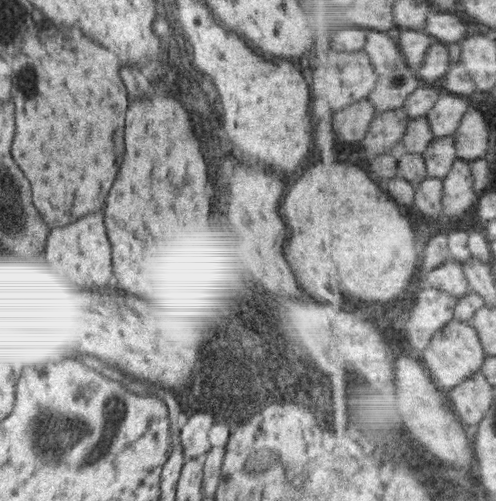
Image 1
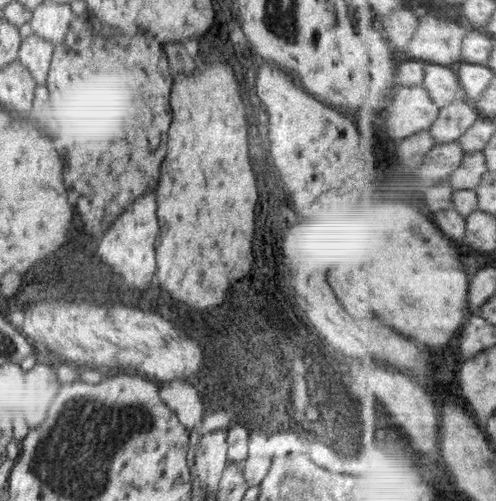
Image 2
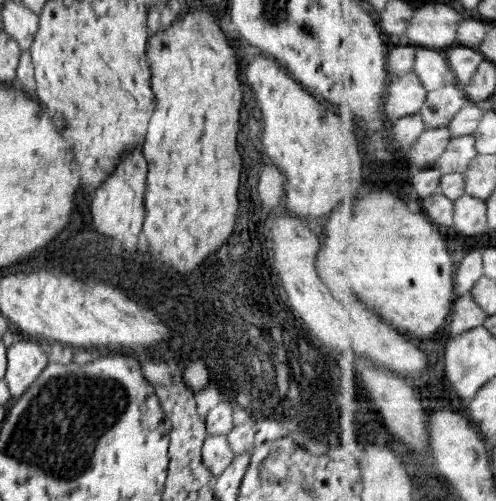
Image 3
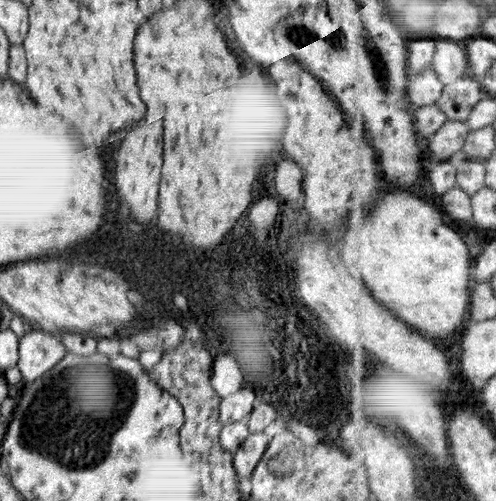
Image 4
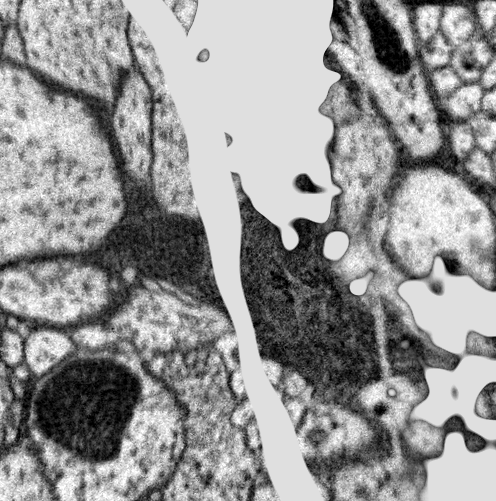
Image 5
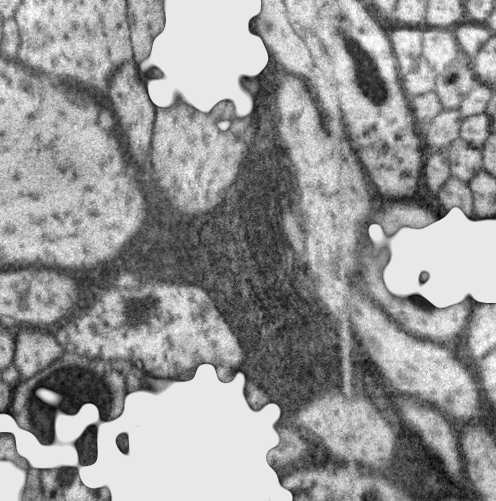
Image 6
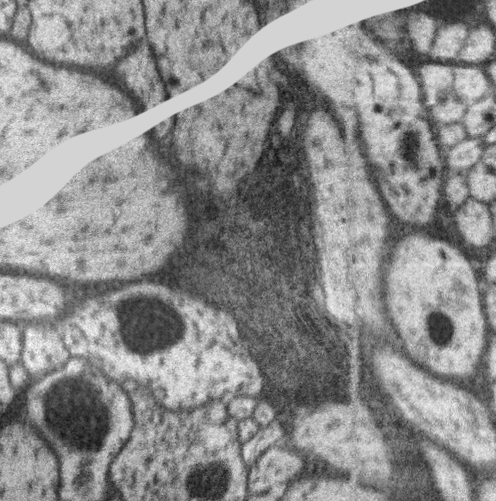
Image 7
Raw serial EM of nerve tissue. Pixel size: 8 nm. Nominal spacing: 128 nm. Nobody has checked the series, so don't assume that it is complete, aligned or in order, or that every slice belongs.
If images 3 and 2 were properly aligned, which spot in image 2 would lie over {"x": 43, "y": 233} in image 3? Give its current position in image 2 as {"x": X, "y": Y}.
{"x": 63, "y": 252}

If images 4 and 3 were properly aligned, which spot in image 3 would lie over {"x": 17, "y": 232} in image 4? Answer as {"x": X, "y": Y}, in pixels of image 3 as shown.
{"x": 7, "y": 238}

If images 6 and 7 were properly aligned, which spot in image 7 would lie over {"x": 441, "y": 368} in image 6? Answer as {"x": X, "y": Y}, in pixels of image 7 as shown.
{"x": 449, "y": 399}

